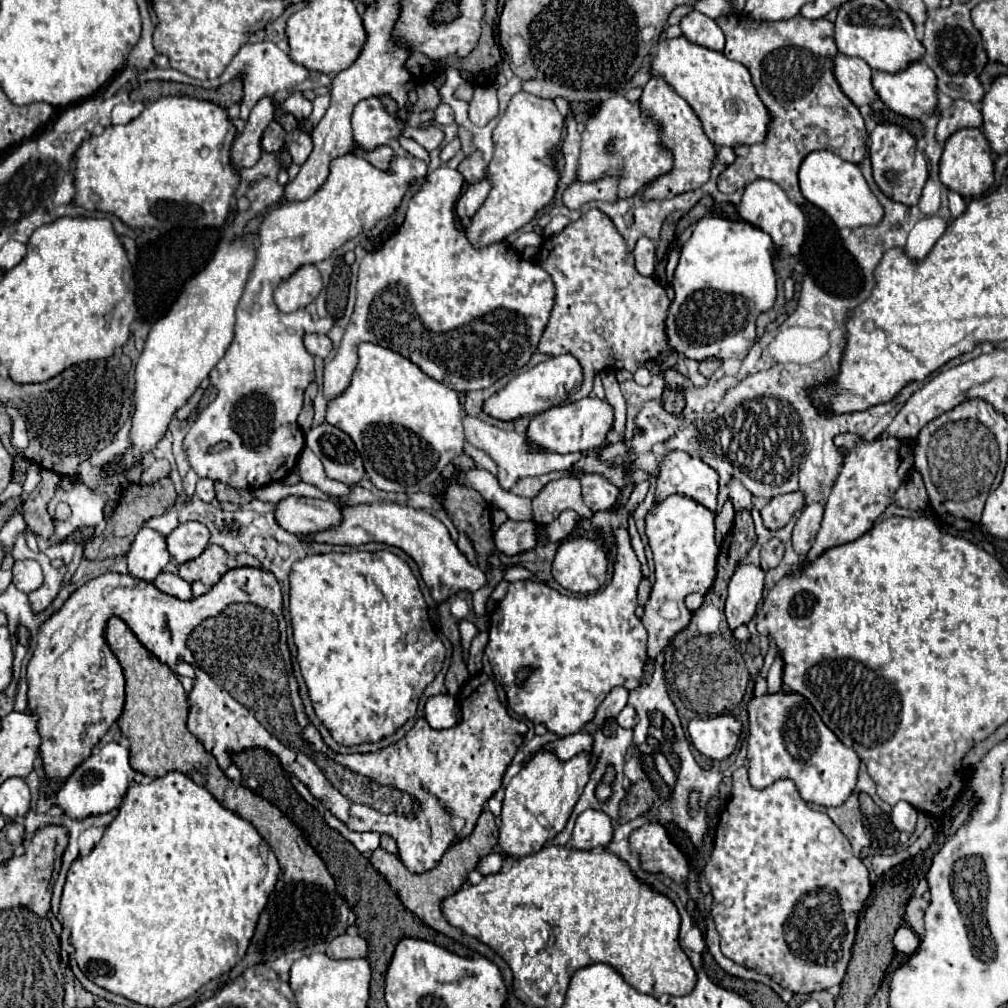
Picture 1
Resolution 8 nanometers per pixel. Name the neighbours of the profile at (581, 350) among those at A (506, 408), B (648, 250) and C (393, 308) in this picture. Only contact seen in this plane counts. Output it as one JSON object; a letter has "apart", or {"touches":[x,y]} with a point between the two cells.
{"A":{"touches":[579,364]},"B":{"touches":[637,269]},"C":{"touches":[552,300]}}

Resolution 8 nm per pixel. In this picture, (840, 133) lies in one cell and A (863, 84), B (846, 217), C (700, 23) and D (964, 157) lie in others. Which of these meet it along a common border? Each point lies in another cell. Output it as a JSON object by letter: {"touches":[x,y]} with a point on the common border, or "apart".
{"A":{"touches":[839,84]},"B":{"touches":[811,153]},"C":{"touches":[723,34]},"D":"apart"}

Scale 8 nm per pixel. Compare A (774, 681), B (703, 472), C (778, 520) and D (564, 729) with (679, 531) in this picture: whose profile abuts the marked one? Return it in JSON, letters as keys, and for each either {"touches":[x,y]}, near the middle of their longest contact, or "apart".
{"A":"apart","B":{"touches":[689,498]},"C":"apart","D":{"touches":[646,636]}}

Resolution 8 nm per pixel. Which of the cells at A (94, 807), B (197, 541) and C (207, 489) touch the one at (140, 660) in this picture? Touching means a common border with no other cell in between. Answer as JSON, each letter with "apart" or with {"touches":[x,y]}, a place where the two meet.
{"A":{"touches":[128,759]},"B":"apart","C":"apart"}

